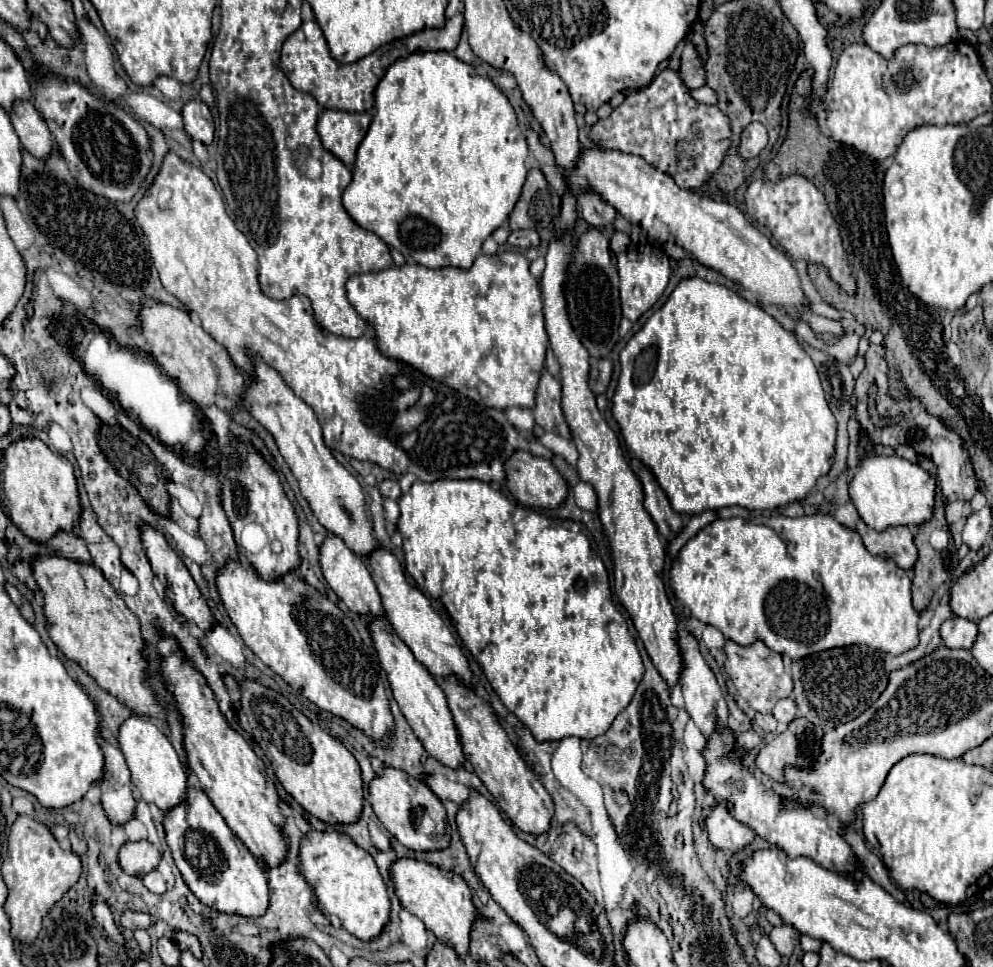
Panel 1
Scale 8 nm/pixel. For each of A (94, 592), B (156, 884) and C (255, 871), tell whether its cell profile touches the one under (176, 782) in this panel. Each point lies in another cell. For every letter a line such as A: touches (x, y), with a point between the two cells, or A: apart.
A: touches (147, 715)
B: apart
C: touches (180, 802)

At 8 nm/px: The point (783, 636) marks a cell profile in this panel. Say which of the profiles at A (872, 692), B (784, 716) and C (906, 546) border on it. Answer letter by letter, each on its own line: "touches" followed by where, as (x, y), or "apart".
A: touches (864, 645)
B: apart
C: touches (879, 555)

